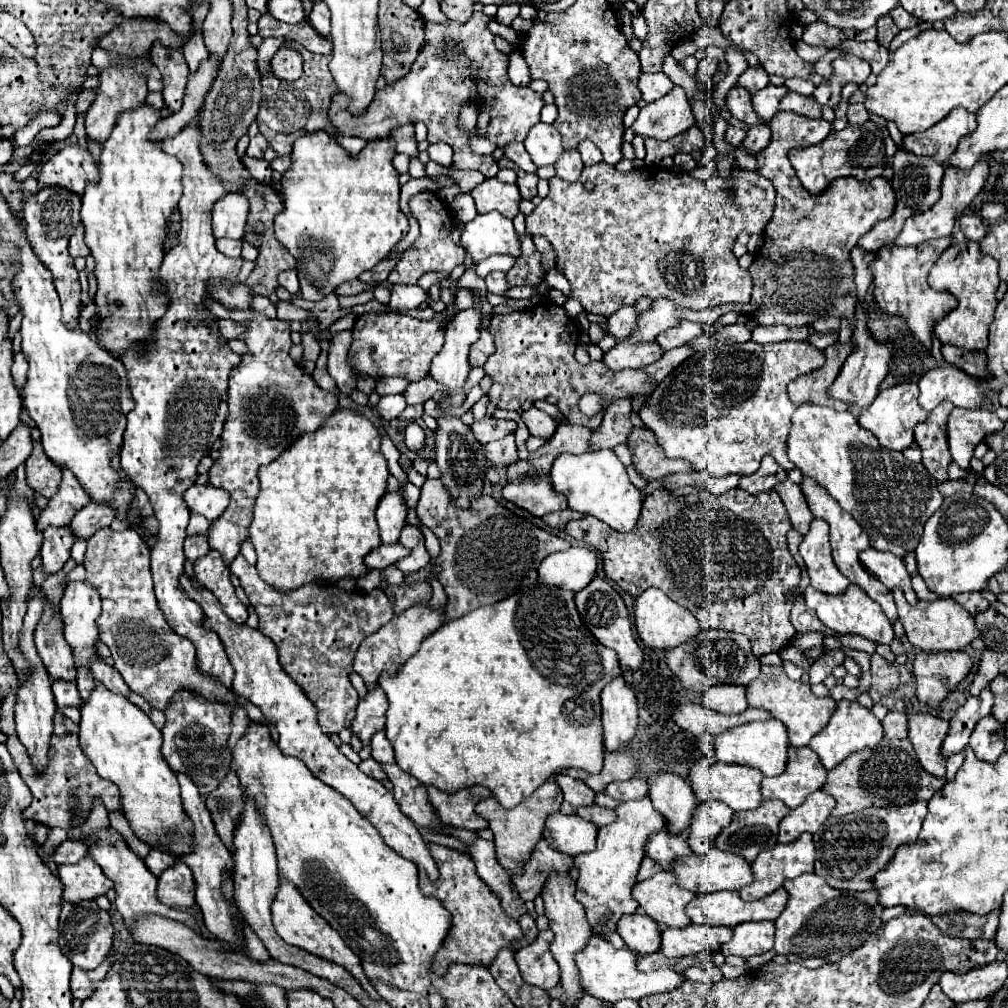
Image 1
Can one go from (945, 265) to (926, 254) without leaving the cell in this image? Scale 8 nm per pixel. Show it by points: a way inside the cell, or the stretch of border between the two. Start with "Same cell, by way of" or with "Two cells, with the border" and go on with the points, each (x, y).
Two cells, with the border (939, 320), (951, 309), (954, 309), (958, 301), (955, 295), (947, 290), (933, 289), (933, 286), (929, 285), (928, 278), (935, 261), (954, 241)

